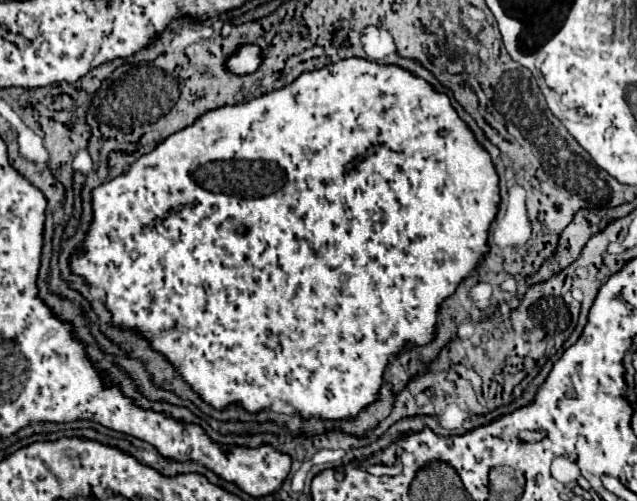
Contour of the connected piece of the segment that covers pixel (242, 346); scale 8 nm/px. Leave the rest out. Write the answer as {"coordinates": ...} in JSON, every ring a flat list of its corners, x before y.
{"coordinates":[[346,58,334,64,328,64,324,68,312,70,312,72,302,72,294,82,290,82,284,88,266,92,254,100,248,100,244,104,234,104,234,106,220,106,214,110,204,112,200,118,194,120,194,124,186,126,184,130,174,132,172,136,168,136,166,140,162,140,152,152,140,156,126,172,122,172,120,176,112,178,108,184,100,184,92,190,92,222,90,228,86,232,86,240,76,248,76,252,70,256,70,270,80,276,88,288,104,288,106,290,106,310,110,312,110,322,116,328,130,328,136,330,142,338,148,340,150,348,160,352,166,362,172,364,174,372,212,408,216,410,224,410,228,406,240,406,242,410,256,414,262,410,272,408,274,400,282,400,286,404,290,404,296,414,304,420,310,418,320,418,320,420,350,420,356,418,364,408,368,408,370,404,374,404,380,398,380,388,384,384,384,370,390,362,390,358,398,356,402,352,404,346,426,346,436,338,436,318,438,318,438,310,442,306,442,302,452,296,458,288,458,284,468,278,478,264,482,262,482,258,488,254,490,246,488,246,488,230,490,224,494,222,496,214,498,214,498,206,500,206,500,186,498,186,500,178,498,172,492,164,492,158,488,154,486,148,482,148,482,144,478,144,474,132,468,128,468,124,458,116,458,112,454,110,450,96,446,92,438,92,432,88,432,84,428,84,426,80,414,76,412,72,394,66,394,64,378,64,378,62,370,62,366,58]]}

